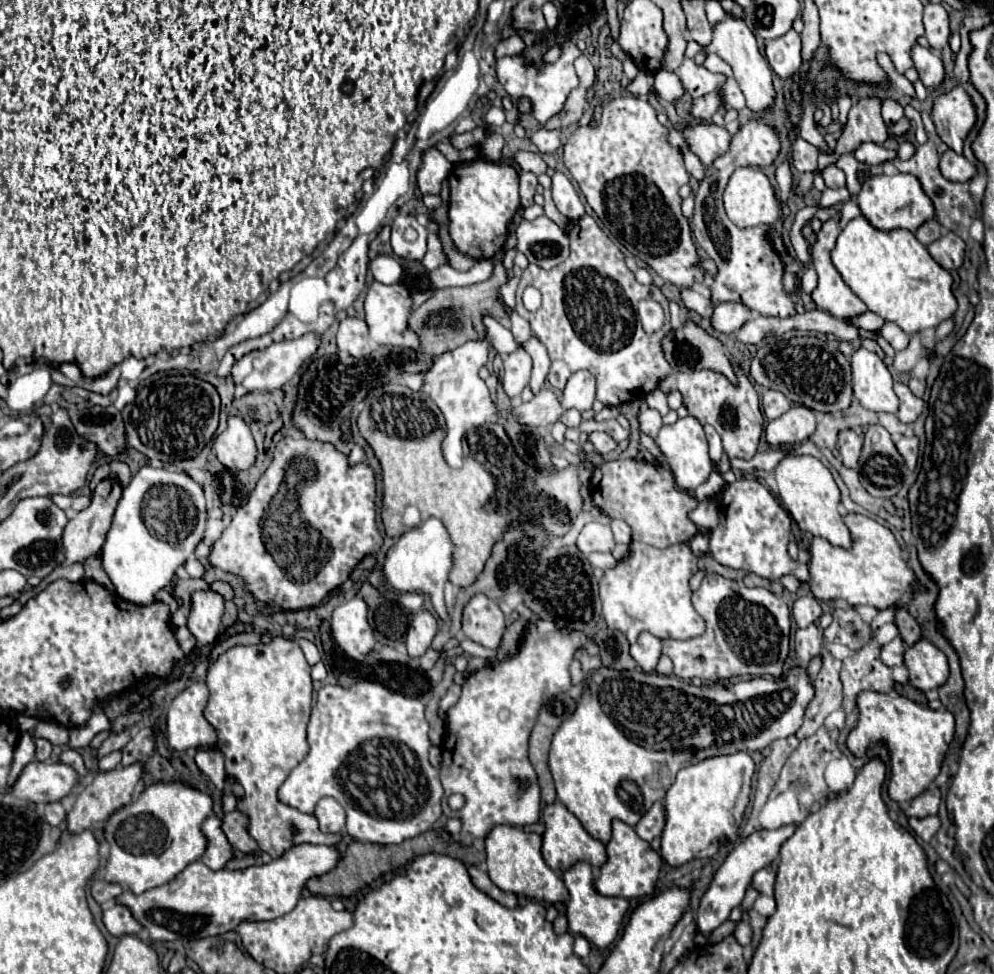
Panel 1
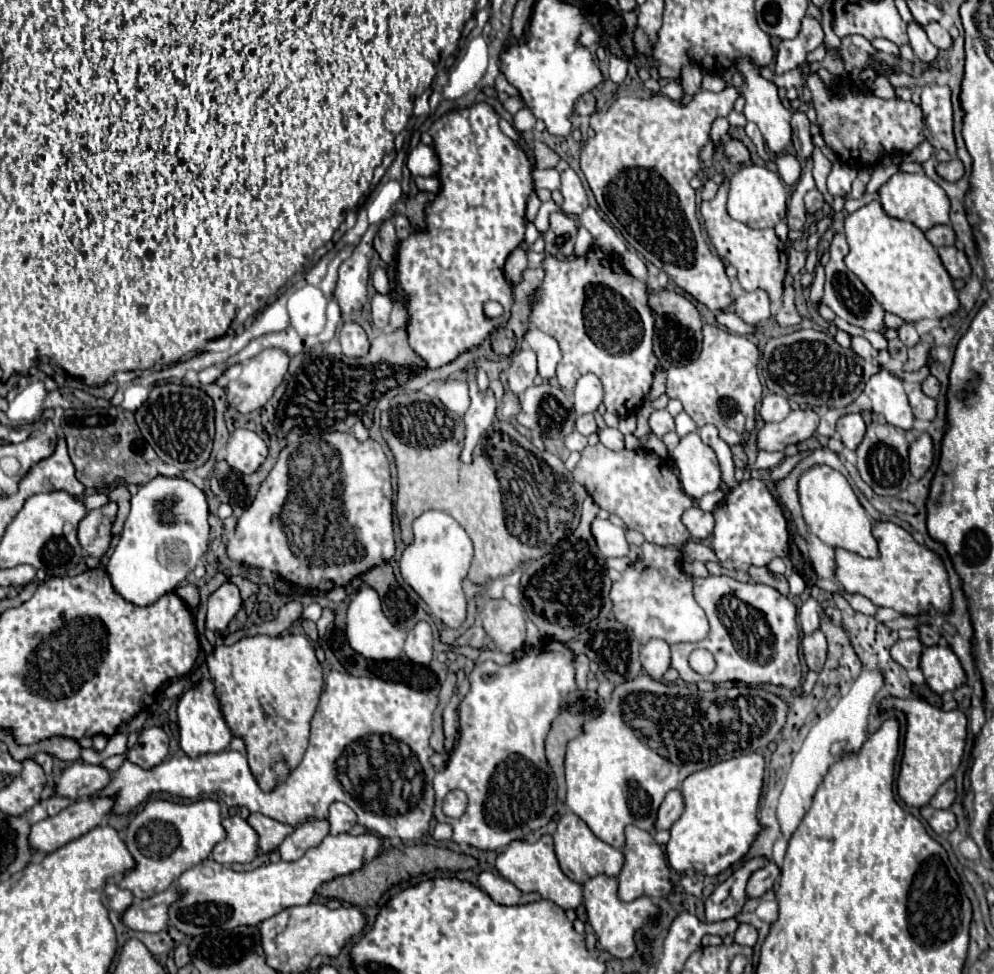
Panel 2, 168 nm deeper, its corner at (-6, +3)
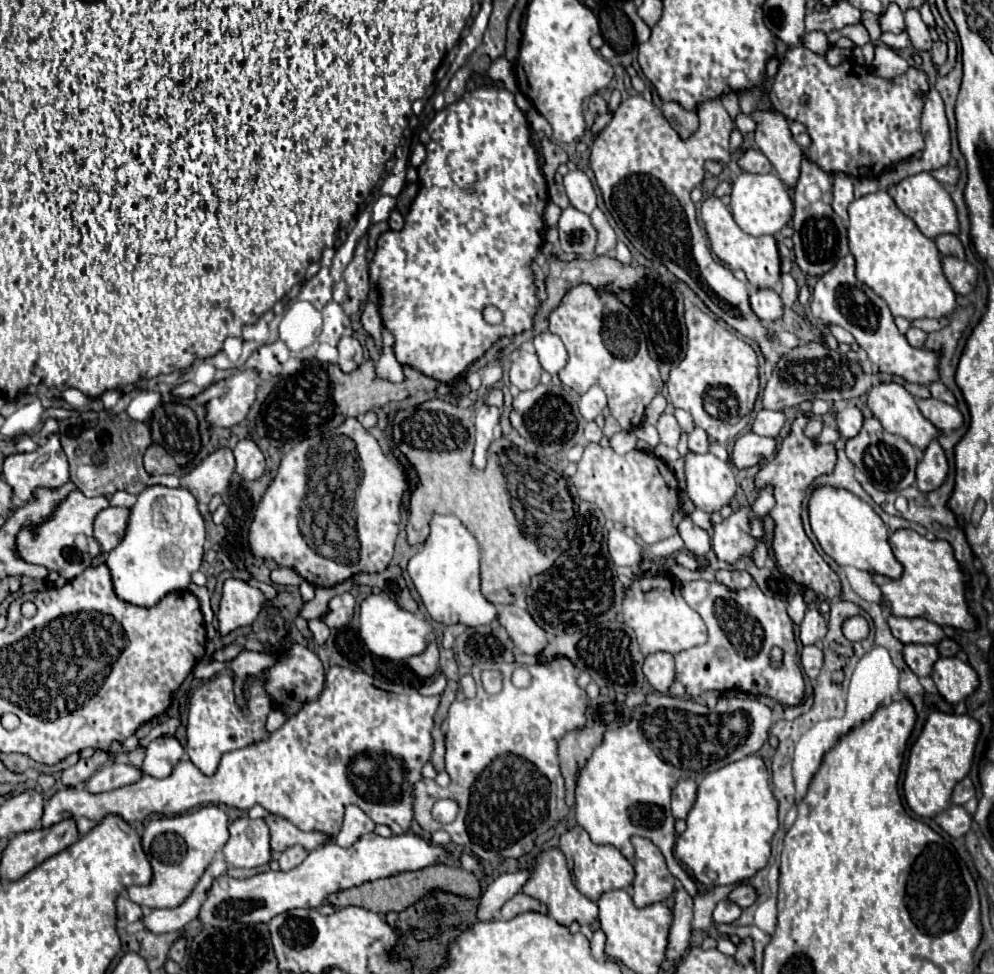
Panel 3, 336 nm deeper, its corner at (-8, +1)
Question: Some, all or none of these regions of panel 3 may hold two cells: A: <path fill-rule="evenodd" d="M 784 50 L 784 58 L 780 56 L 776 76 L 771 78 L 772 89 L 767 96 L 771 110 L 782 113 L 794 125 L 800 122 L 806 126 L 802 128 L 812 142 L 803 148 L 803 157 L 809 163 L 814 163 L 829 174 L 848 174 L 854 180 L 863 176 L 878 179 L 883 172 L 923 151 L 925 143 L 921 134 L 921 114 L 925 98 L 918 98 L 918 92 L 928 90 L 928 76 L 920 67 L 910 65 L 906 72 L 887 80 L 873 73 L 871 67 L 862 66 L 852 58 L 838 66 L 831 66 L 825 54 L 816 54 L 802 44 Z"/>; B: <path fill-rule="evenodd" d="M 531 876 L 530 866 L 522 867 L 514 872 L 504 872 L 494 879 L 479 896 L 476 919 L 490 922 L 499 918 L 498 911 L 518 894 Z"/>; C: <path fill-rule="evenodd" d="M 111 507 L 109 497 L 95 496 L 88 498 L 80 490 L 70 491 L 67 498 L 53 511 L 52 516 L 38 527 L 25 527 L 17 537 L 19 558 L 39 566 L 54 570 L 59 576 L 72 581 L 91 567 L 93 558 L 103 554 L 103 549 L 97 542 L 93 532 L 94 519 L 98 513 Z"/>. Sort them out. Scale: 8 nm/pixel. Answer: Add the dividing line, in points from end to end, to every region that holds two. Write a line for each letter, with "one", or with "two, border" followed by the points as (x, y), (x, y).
A: one
B: one
C: one

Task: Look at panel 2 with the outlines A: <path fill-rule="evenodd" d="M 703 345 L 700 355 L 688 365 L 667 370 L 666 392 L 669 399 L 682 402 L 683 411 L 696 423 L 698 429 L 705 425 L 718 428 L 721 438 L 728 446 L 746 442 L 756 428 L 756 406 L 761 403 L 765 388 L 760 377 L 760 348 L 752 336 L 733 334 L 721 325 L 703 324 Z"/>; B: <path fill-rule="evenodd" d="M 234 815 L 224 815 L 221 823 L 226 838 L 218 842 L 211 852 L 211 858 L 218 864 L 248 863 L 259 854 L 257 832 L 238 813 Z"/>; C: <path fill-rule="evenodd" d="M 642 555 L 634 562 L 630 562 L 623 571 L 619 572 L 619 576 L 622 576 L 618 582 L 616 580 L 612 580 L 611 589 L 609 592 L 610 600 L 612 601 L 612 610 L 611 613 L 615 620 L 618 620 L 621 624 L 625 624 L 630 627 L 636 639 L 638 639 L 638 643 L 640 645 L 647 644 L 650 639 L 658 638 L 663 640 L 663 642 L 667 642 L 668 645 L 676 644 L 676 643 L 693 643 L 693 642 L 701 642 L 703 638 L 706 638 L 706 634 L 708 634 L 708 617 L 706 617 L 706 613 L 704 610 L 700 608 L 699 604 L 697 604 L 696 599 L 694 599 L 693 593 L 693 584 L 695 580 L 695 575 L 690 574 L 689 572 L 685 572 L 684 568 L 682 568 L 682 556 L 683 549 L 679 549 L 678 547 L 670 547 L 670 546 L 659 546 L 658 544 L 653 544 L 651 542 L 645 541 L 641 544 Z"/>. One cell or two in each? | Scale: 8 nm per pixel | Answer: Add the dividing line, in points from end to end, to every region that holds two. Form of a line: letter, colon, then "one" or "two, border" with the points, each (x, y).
A: one
B: one
C: one

